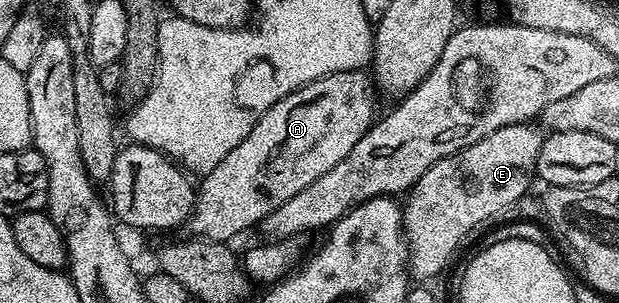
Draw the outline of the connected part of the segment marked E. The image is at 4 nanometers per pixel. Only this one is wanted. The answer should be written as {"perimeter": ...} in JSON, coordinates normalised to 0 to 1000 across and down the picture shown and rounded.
{"perimeter":[[[838,403],[792,436],[772,475],[703,535],[658,630],[659,670],[649,680],[653,795],[659,802],[659,884],[667,921],[708,914],[735,845],[743,795],[767,746],[824,690],[851,634],[853,611],[863,601],[869,502],[880,459],[863,419]]]}

